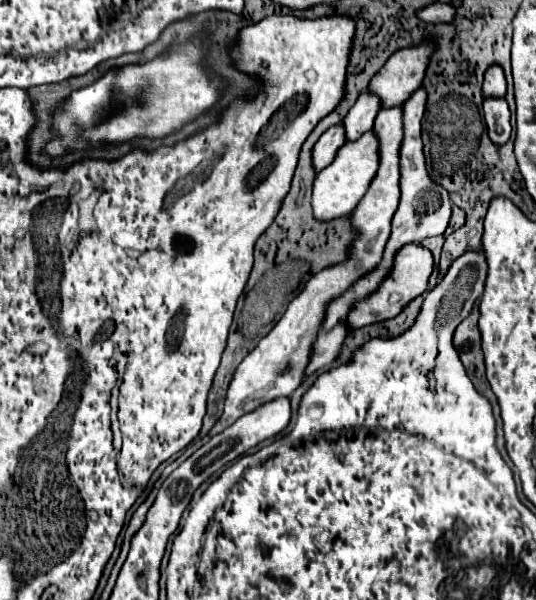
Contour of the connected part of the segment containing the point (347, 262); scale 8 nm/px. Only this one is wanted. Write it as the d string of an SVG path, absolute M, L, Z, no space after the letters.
M400 107L382 109L378 113L376 121L374 121L372 131L376 133L378 143L380 143L380 149L378 149L380 167L378 167L378 173L372 179L366 195L356 205L356 209L350 213L350 225L354 229L354 237L352 237L352 247L346 253L346 259L318 271L316 275L312 275L304 283L304 289L288 303L284 315L274 325L274 329L266 337L262 337L258 341L258 345L254 347L254 351L250 351L246 355L246 359L238 365L238 369L234 373L234 379L232 379L232 383L228 387L228 393L226 393L224 413L216 421L216 425L210 429L206 439L210 439L212 435L224 431L238 417L258 409L260 405L264 405L268 401L274 401L278 397L290 397L292 395L292 391L302 383L302 371L304 371L304 365L308 363L310 345L312 345L316 329L318 329L318 325L320 325L320 321L324 317L328 301L334 299L344 289L348 289L348 285L352 281L356 281L360 275L374 269L374 265L380 261L384 245L388 241L392 213L396 211L396 205L398 205L398 199L400 199L400 187L398 187L398 179L400 179L400 173L398 173Z

